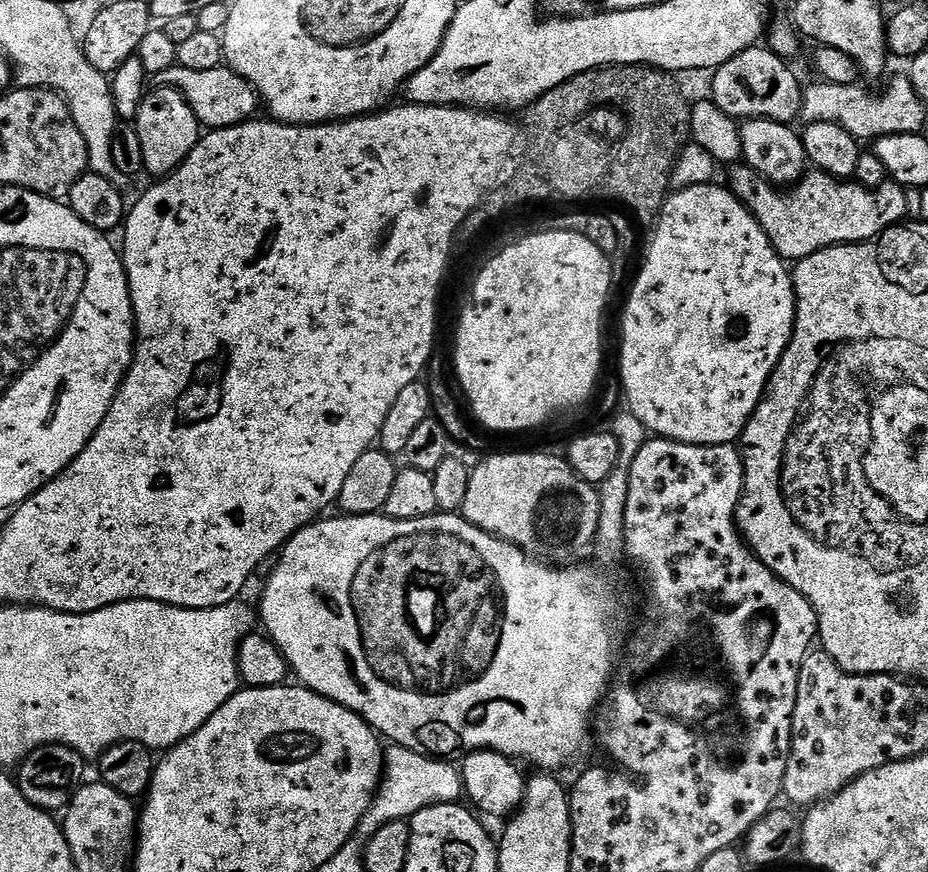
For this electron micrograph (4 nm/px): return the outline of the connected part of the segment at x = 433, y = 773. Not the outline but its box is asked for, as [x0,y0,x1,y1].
[358,746,462,837]

